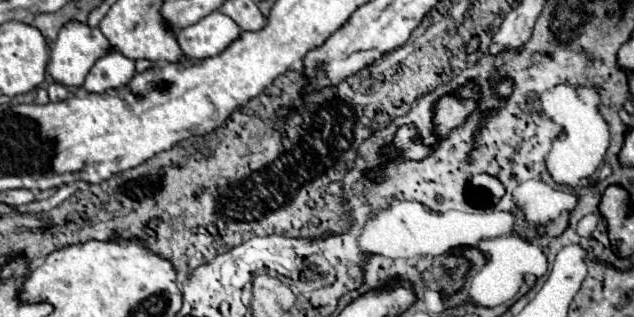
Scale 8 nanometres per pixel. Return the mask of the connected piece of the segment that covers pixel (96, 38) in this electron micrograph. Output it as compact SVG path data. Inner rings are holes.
M70 20L66 22L60 32L58 38L52 46L50 52L50 64L48 64L48 74L64 84L64 86L80 86L82 80L86 78L86 72L90 72L90 68L94 66L94 62L102 56L106 56L110 52L110 42L104 38L104 34L100 32L100 28L90 28L84 22L78 20Z

